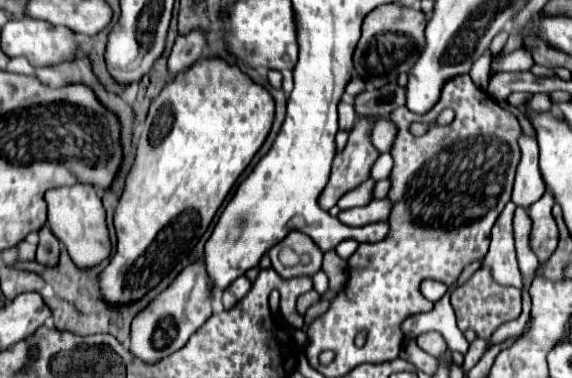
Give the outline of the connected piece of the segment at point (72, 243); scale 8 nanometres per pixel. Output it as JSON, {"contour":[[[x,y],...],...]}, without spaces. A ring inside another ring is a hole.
{"contour":[[[73,184],[73,186],[59,186],[45,192],[47,202],[47,222],[51,232],[59,238],[59,242],[67,248],[73,262],[81,268],[95,266],[105,260],[111,252],[109,232],[105,224],[105,208],[101,204],[101,196],[97,188],[91,184]]]}

